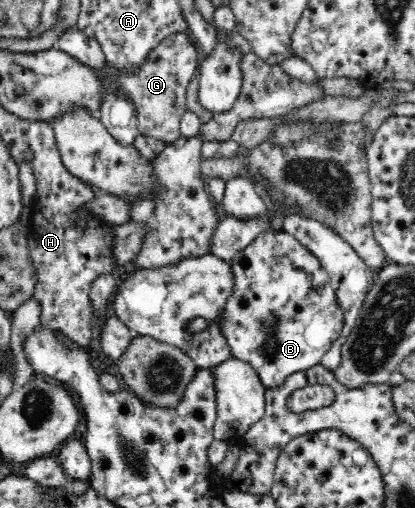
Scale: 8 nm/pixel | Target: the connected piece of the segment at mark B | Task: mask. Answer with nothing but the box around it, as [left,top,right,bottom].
[213,230,344,388]

